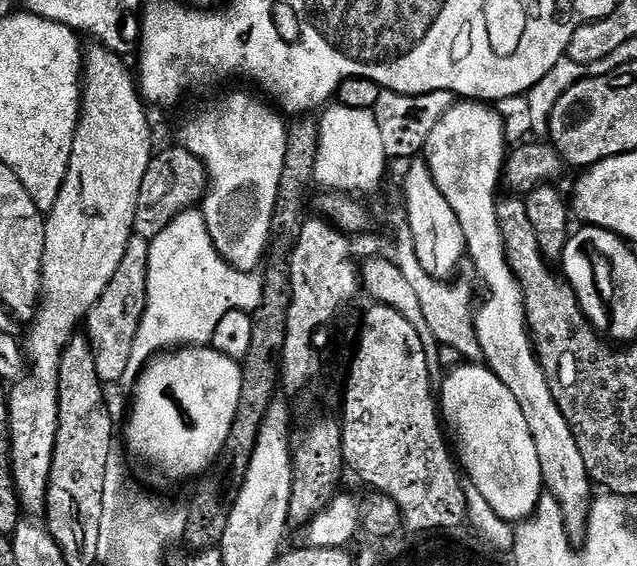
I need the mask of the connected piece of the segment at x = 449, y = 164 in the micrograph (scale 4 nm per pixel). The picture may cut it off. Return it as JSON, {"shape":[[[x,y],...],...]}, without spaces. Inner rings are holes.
{"shape":[[[456,102],[446,114],[442,115],[441,121],[430,132],[422,156],[430,174],[434,174],[434,182],[438,190],[446,194],[446,202],[450,202],[450,210],[458,214],[458,222],[464,227],[467,259],[470,264],[472,260],[481,282],[484,283],[485,290],[488,291],[488,297],[481,304],[479,301],[475,309],[476,332],[478,342],[484,350],[484,360],[487,367],[492,369],[492,373],[504,383],[506,390],[510,390],[510,394],[518,398],[518,406],[522,406],[522,414],[526,414],[526,422],[530,426],[530,432],[534,434],[534,446],[538,446],[538,462],[542,466],[545,489],[560,503],[567,535],[574,538],[576,535],[579,537],[587,529],[588,514],[592,511],[594,499],[594,485],[591,477],[588,476],[586,458],[582,458],[582,450],[578,450],[578,442],[554,398],[552,387],[548,385],[548,379],[540,365],[540,358],[532,346],[532,337],[528,334],[524,295],[515,274],[510,270],[508,256],[504,253],[505,233],[500,232],[502,219],[496,213],[498,207],[496,187],[501,187],[506,159],[504,148],[506,148],[506,141],[503,122],[497,111],[482,102]]]}

